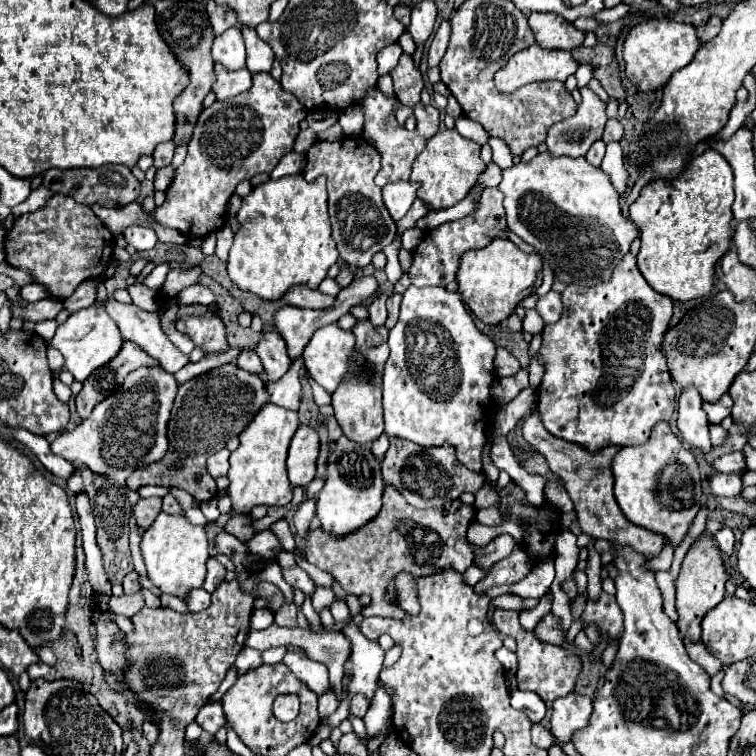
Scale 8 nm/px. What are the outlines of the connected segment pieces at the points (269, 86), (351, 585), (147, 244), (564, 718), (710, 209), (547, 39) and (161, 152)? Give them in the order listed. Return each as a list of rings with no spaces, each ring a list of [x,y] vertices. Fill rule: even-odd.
[[[266,72],[252,74],[252,88],[248,92],[242,92],[240,96],[228,98],[228,100],[216,100],[210,108],[202,110],[192,140],[188,144],[188,156],[184,164],[176,170],[174,182],[166,190],[166,200],[160,208],[156,208],[154,218],[156,222],[180,230],[188,238],[202,238],[226,222],[226,204],[228,198],[234,194],[240,180],[250,180],[258,172],[272,172],[278,164],[278,160],[292,150],[294,138],[300,132],[300,122],[306,118],[306,108],[292,96],[290,92],[284,92],[282,86]]]
[[[388,486],[384,490],[382,508],[376,520],[364,524],[360,532],[352,532],[352,536],[336,540],[336,536],[328,536],[322,528],[310,530],[306,560],[324,572],[330,572],[348,594],[368,594],[372,598],[370,608],[374,610],[374,616],[388,618],[392,608],[388,608],[384,588],[388,580],[398,572],[426,576],[444,568],[454,568],[458,572],[470,568],[474,552],[466,540],[466,530],[472,514],[472,506],[466,506],[460,500],[452,500],[440,510],[416,510],[404,502],[396,488]]]
[[[126,228],[124,230],[124,238],[136,250],[148,250],[158,242],[158,238],[156,238],[152,228]]]
[[[570,692],[568,696],[556,698],[552,710],[552,734],[560,742],[568,742],[574,730],[580,730],[588,724],[592,714],[592,700],[580,692]]]
[[[706,150],[680,176],[646,184],[630,204],[630,220],[640,228],[638,268],[646,282],[674,300],[706,296],[714,286],[714,264],[732,244],[734,174],[724,156]]]
[[[532,12],[528,16],[528,24],[536,36],[536,42],[542,48],[558,48],[572,50],[582,44],[584,32],[576,30],[570,22],[554,12]]]
[[[174,141],[159,144],[152,154],[153,165],[157,169],[170,165],[175,153],[175,149],[176,145],[174,144]]]

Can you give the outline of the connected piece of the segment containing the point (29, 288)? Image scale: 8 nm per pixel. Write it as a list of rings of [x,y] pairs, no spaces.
[[[36,282],[34,284],[26,284],[20,294],[24,294],[24,300],[28,300],[28,302],[38,302],[38,300],[50,298],[50,292],[42,284],[36,284]]]

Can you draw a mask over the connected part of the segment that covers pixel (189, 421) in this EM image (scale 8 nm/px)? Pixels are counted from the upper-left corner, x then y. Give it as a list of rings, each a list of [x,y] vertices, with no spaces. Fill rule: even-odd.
[[[234,362],[214,368],[182,386],[178,386],[178,394],[174,400],[172,416],[168,422],[168,440],[170,448],[166,456],[150,466],[136,470],[128,480],[128,488],[136,490],[144,484],[156,486],[178,486],[188,490],[198,502],[210,500],[216,496],[216,482],[206,470],[206,460],[210,452],[218,452],[232,438],[246,428],[252,416],[268,402],[268,394],[264,390],[262,380],[256,374],[250,374],[238,368]]]

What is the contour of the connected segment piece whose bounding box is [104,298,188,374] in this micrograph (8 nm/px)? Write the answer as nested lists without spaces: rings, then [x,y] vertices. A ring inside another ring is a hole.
[[[112,298],[104,300],[104,308],[106,308],[108,316],[120,328],[122,338],[136,342],[152,358],[160,360],[160,366],[166,372],[172,374],[188,362],[188,356],[184,356],[168,340],[164,330],[160,330],[158,312],[144,312],[142,308],[136,308],[134,304],[122,304]]]

